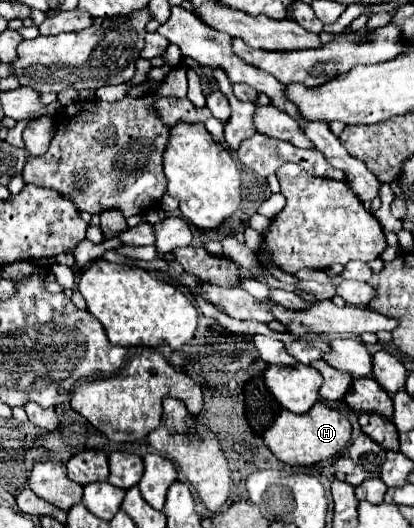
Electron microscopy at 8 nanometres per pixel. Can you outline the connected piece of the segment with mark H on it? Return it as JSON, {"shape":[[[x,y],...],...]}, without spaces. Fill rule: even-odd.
{"shape":[[[315,402],[313,408],[305,414],[293,414],[289,410],[281,410],[275,422],[263,432],[265,446],[285,464],[299,464],[299,466],[311,466],[321,460],[327,460],[335,454],[339,454],[343,448],[347,448],[351,438],[351,424],[349,420],[339,412],[323,402]]]}

